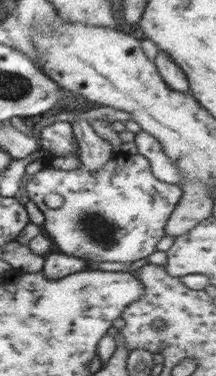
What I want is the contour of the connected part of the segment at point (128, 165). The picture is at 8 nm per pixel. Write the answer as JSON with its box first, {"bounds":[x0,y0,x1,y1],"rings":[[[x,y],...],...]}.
{"bounds":[26,153,182,265],"rings":[[[116,153],[96,172],[83,169],[58,170],[47,163],[30,177],[26,194],[43,212],[42,231],[68,256],[85,259],[92,265],[98,262],[136,262],[156,251],[156,244],[165,235],[165,224],[182,196],[182,189],[175,184],[158,180],[152,172],[149,160],[141,154]]]}

